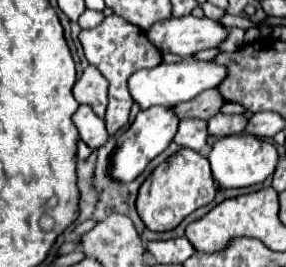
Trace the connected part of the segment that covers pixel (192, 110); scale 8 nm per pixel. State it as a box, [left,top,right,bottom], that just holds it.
[173,89,225,121]

